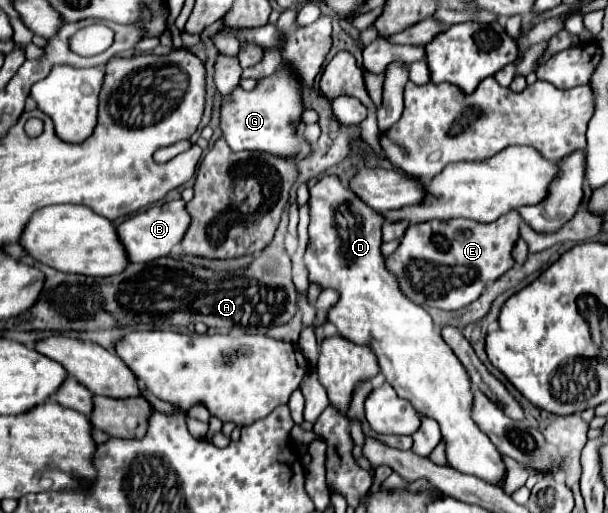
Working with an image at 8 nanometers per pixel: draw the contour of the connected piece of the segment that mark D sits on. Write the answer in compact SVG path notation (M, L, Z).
M335 173L321 177L309 189L309 193L311 193L309 199L311 223L309 223L309 245L305 253L309 283L317 283L321 291L335 289L339 293L339 301L327 311L327 323L333 323L337 331L343 337L351 339L353 343L371 343L371 349L379 359L379 367L387 377L387 383L391 383L391 387L399 393L399 397L409 399L419 415L427 415L439 423L441 435L447 443L447 461L453 469L497 485L505 473L505 465L495 445L491 445L489 437L483 431L479 431L477 425L471 421L473 391L471 391L471 381L467 379L467 371L455 357L453 349L443 341L441 333L435 331L429 313L423 307L415 305L401 291L397 277L385 265L385 255L381 253L381 243L383 243L381 227L385 217L375 209L371 209L369 205L365 205L363 201L359 201L359 197L349 189L349 183Z

